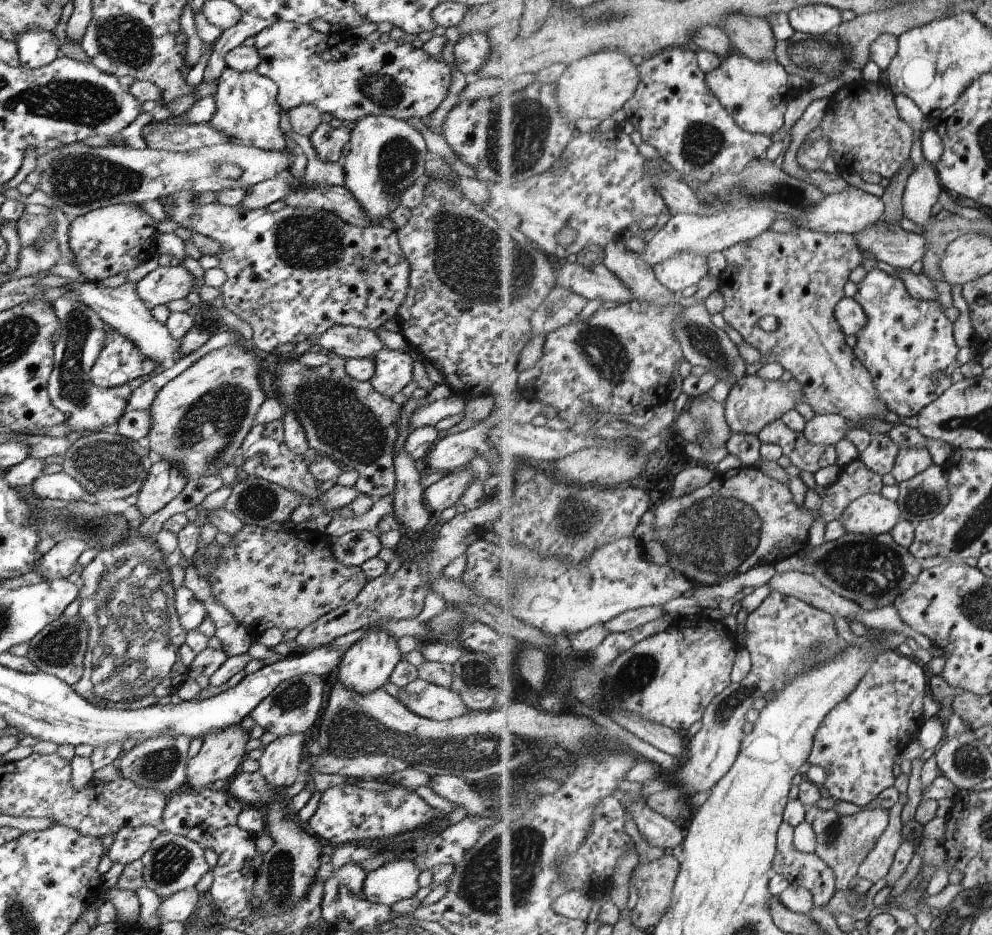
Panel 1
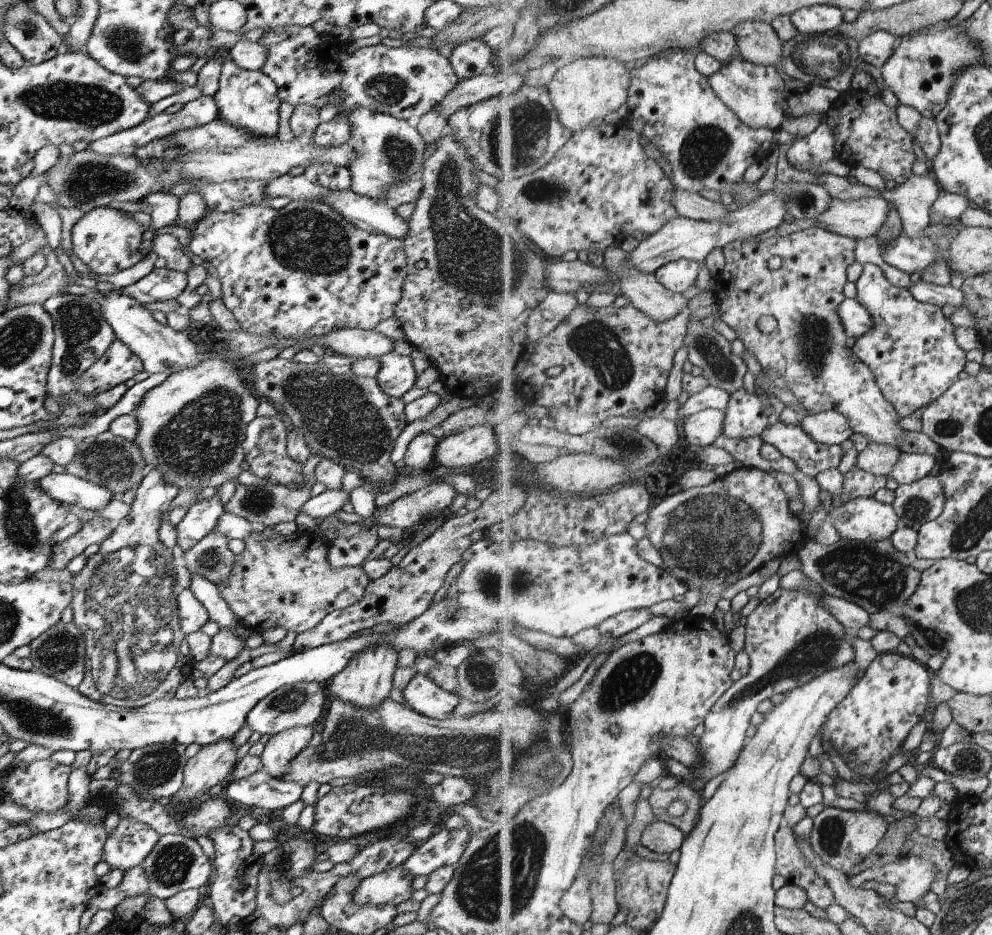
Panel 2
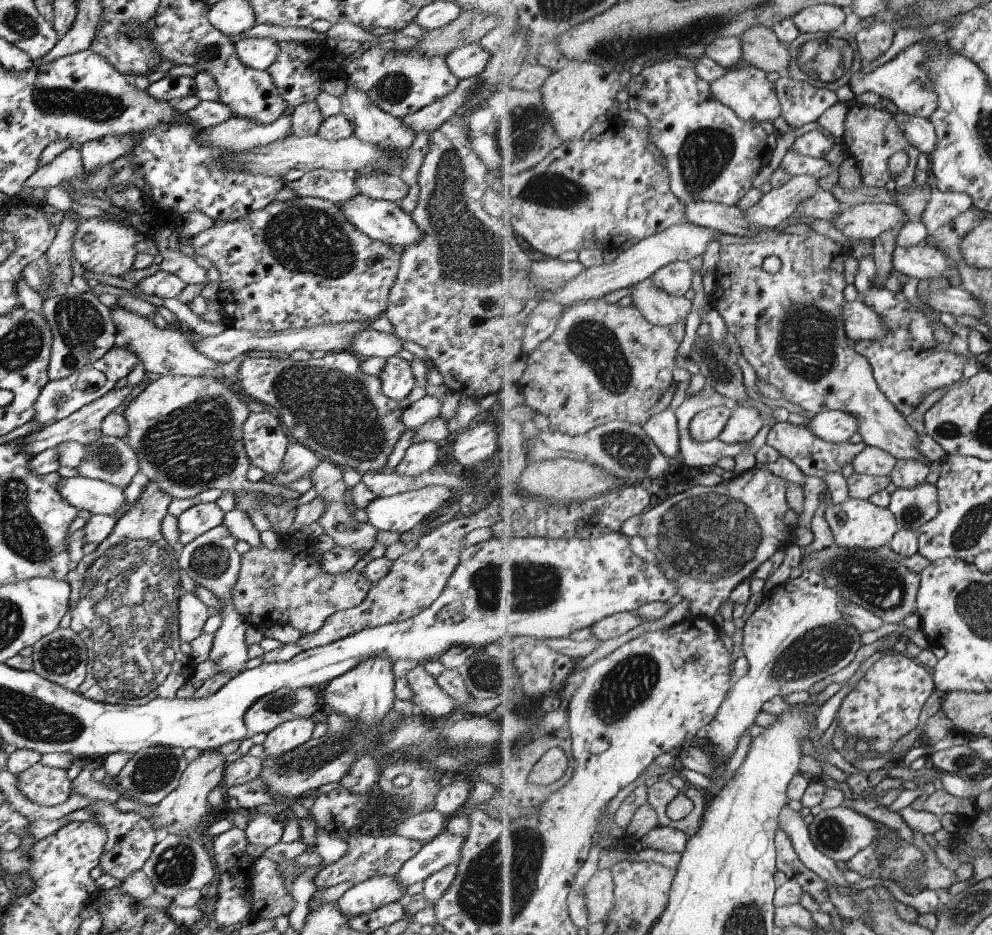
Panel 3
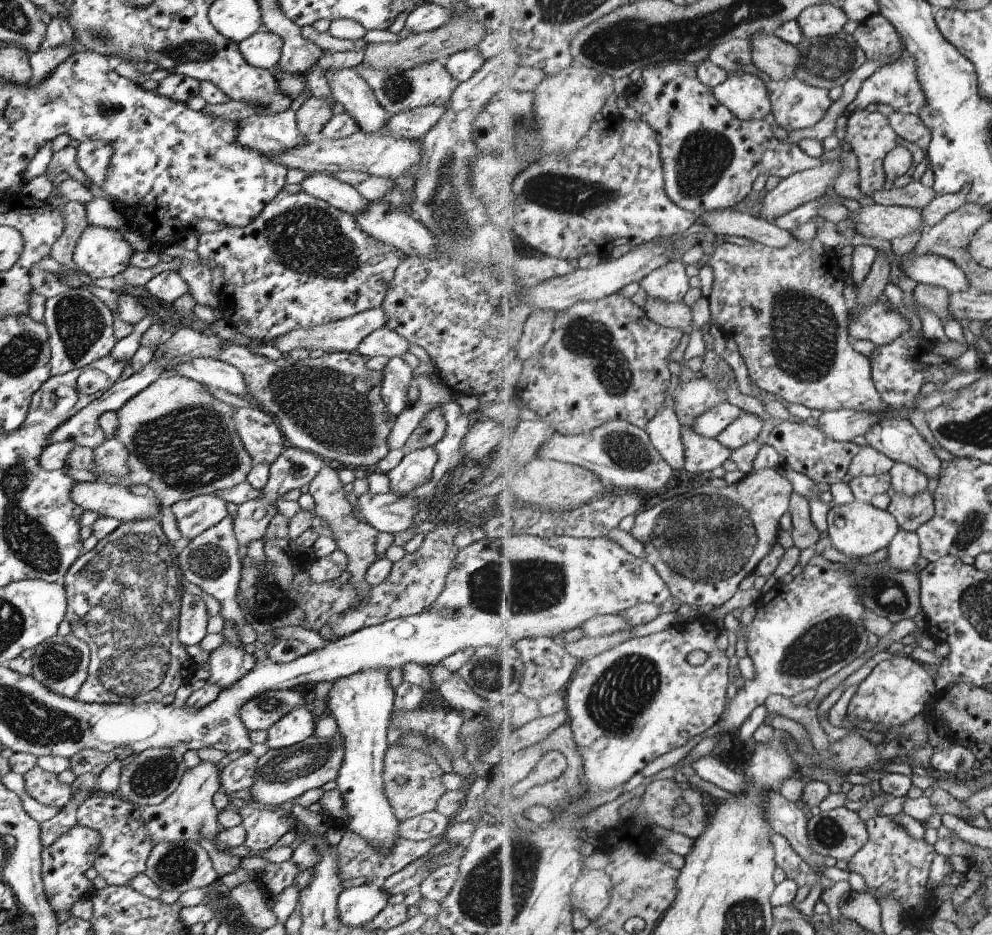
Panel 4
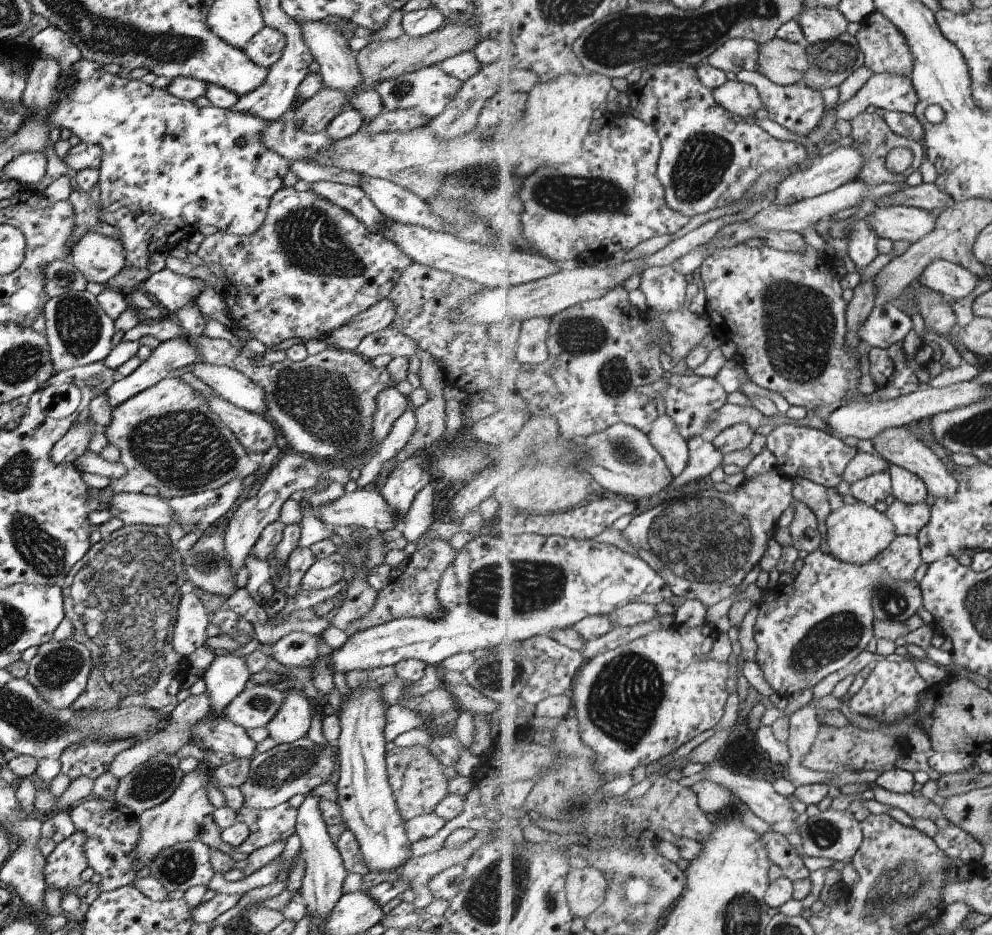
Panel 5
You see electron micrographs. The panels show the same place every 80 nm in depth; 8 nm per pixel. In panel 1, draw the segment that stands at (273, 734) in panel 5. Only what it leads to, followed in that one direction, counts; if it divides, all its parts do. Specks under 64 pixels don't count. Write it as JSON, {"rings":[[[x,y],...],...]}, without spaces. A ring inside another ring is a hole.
{"rings":[[[303,733],[278,737],[263,748],[257,772],[270,789],[280,793],[300,779],[297,765],[305,753]]]}

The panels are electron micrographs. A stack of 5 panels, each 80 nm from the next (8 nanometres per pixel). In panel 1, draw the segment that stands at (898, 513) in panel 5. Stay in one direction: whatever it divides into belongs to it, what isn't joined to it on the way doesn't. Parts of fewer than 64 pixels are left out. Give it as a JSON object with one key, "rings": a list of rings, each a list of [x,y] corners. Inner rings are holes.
{"rings":[[[933,463],[931,468],[927,468],[925,472],[911,477],[909,480],[898,483],[899,496],[898,503],[900,504],[902,515],[901,519],[909,520],[917,528],[923,521],[933,520],[939,516],[950,501],[949,490],[949,473],[945,472],[942,465]]]}

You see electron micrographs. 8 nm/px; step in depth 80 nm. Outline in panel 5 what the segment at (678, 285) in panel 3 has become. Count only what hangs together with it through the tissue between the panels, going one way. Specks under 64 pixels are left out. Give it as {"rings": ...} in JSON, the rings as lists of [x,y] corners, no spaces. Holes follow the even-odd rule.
{"rings":[[[664,265],[647,269],[641,276],[639,288],[646,297],[648,308],[660,313],[685,308],[687,283],[684,272],[673,265]]]}

